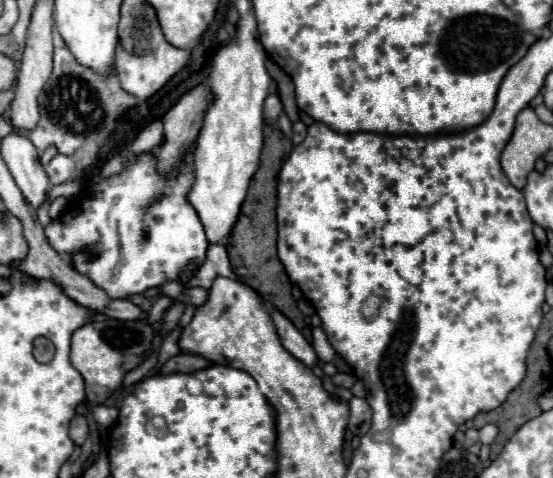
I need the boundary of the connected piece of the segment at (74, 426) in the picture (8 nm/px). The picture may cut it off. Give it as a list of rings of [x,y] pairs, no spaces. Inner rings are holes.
[[[74,416],[70,422],[70,438],[76,446],[82,446],[88,438],[88,422],[84,416]]]

